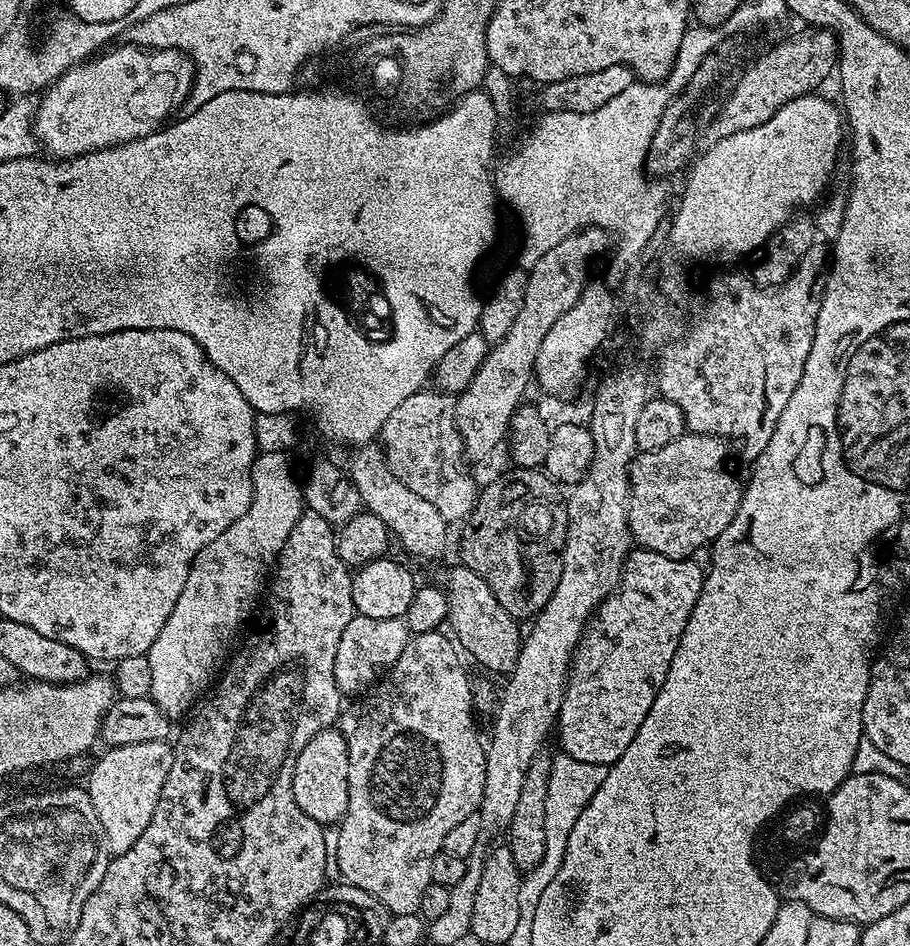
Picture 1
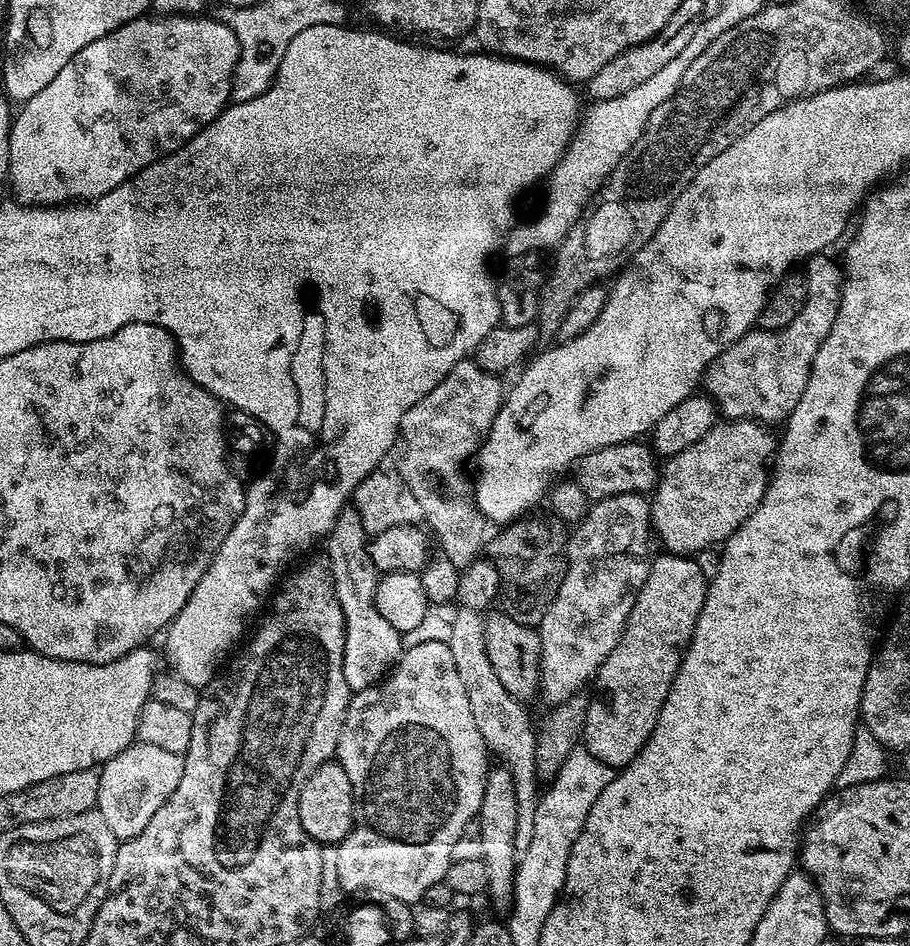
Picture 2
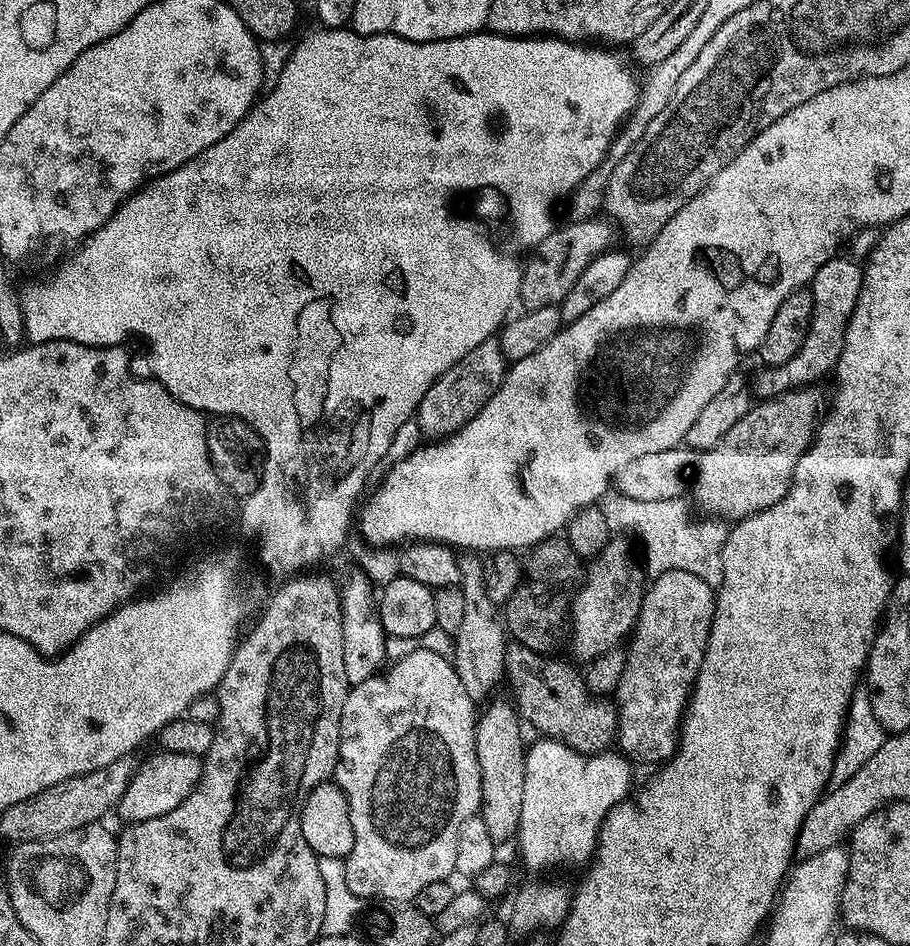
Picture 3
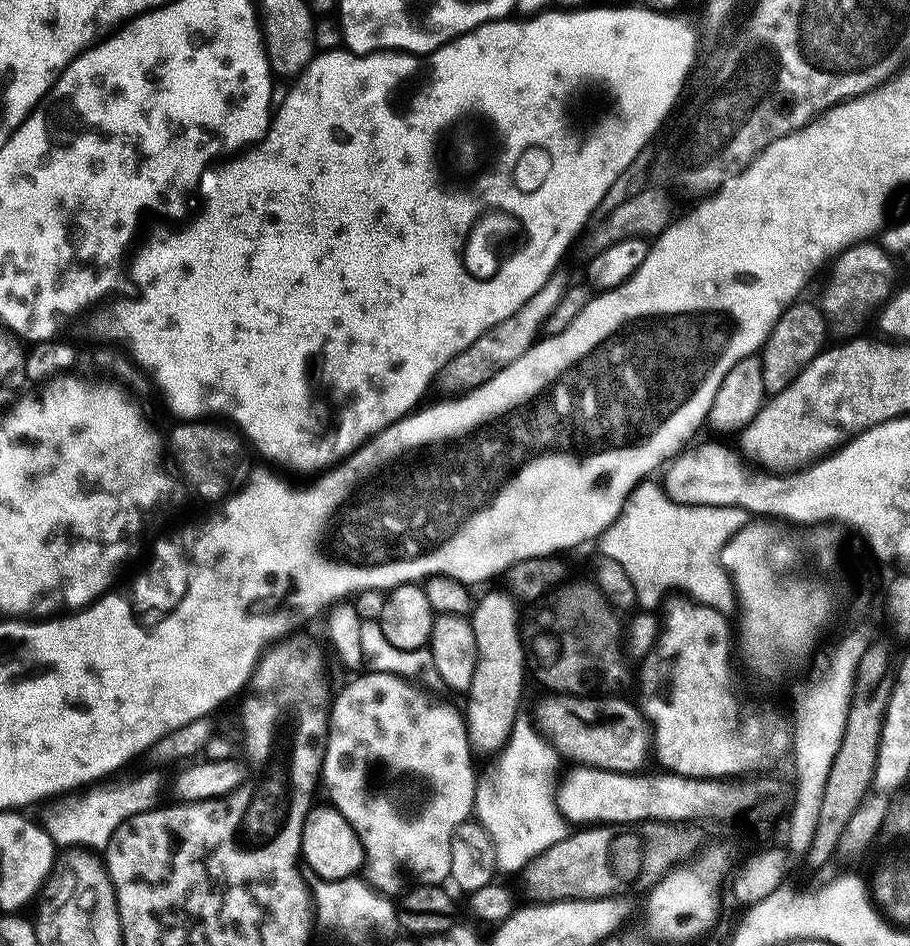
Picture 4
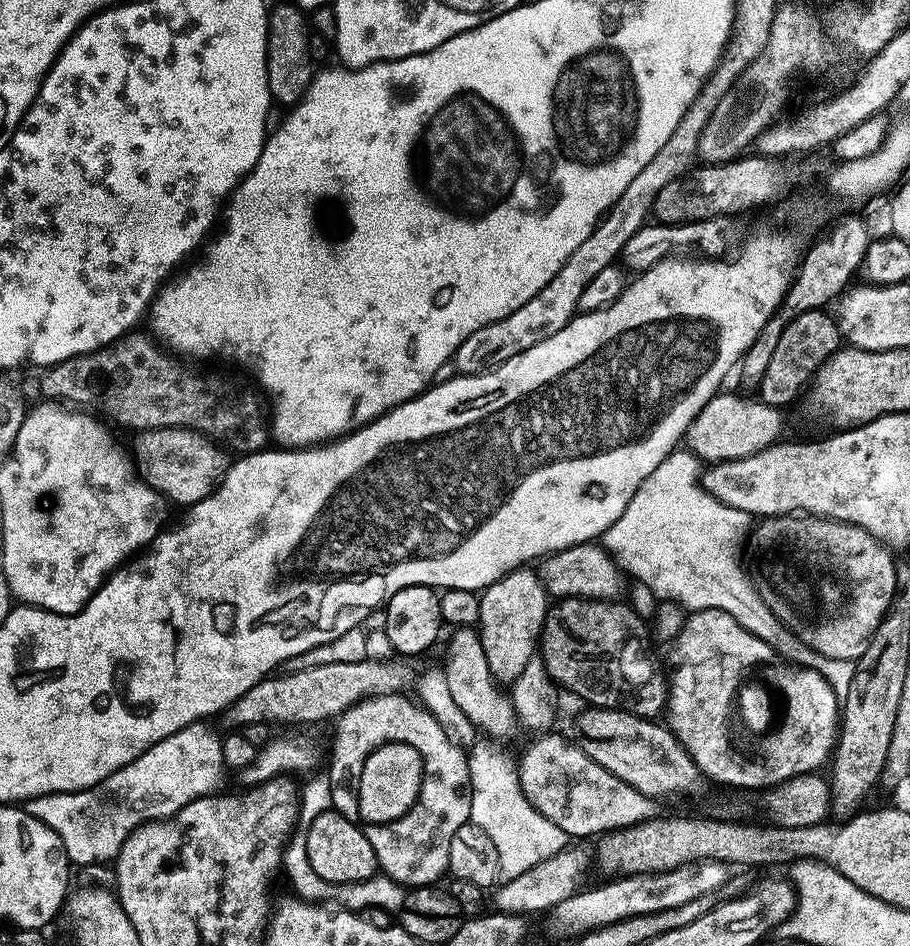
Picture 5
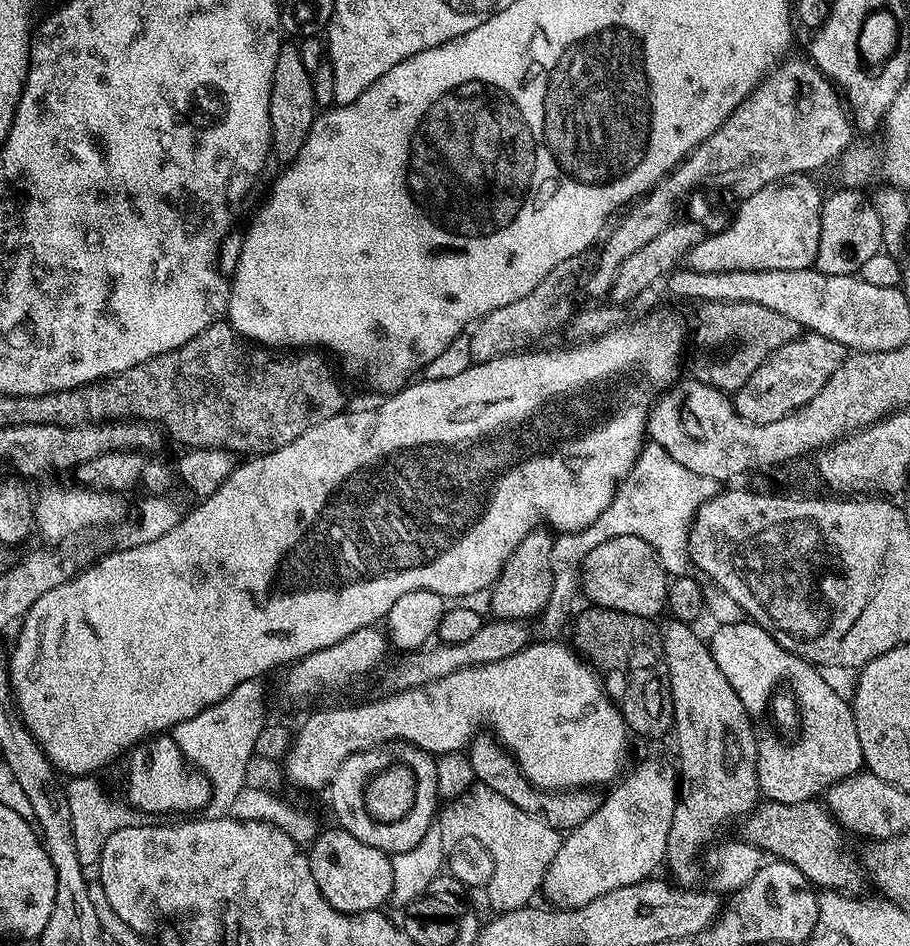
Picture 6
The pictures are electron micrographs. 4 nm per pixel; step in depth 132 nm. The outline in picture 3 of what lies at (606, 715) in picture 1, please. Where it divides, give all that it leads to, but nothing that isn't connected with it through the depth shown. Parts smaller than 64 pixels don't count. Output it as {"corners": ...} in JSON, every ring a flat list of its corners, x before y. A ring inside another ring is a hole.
{"corners":[[690,570,663,572,647,585,636,626,630,633,632,645,627,645,626,648,625,669,622,670,621,680,614,693,615,743,629,761,637,765,656,766,665,760,671,760,676,753,676,747,672,744,672,732,680,734,680,721,684,719,684,709,688,706,692,684,706,654,706,642,710,638,715,609,716,592,705,580,698,578,698,574,690,574]]}

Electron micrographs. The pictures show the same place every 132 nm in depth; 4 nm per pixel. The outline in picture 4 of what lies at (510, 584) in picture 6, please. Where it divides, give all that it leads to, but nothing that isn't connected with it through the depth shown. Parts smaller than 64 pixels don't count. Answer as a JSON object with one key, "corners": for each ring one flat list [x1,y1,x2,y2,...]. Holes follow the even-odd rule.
{"corners":[[507,591,488,592,484,597,475,601,470,613,474,642,476,643,476,665,474,678,466,689,468,696,468,712,466,708,466,723,468,725,468,743,472,745,473,753,499,753,507,744,512,727,517,716,521,715,520,699,524,696,524,656,526,660,526,640,522,635,522,612,518,609,517,601,509,596]]}

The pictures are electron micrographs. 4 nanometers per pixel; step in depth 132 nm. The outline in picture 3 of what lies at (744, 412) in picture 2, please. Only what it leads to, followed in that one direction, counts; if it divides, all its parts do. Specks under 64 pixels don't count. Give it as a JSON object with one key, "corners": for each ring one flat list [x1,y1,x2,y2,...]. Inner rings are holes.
{"corners":[[840,254,823,264,813,278,810,291,812,294,812,321,806,338,790,362,765,367,754,380,754,392,757,397,781,396,784,392,793,392,795,388,815,385,824,375,835,369,842,354,846,326,850,314,858,302,858,294,864,285,863,267,855,259]]}

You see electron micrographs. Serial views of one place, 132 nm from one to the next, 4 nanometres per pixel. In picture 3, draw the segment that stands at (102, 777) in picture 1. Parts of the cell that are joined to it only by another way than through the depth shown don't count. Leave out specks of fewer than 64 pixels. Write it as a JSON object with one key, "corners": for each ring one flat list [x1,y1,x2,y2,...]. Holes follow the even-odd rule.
{"corners":[[163,750,149,760,139,761,135,774,126,786,126,794,122,794,118,805,118,813,128,824,146,822,150,818,158,818,162,814,170,814,174,806,178,806,191,792,196,790,200,782,202,760,190,754,174,754]]}

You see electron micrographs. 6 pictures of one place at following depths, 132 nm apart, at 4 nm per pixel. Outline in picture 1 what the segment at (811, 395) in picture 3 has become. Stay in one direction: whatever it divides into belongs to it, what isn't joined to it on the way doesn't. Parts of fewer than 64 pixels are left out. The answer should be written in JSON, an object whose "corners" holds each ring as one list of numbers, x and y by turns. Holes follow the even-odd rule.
{"corners":[[685,434,670,442,670,446,662,446,662,450,637,455,630,469,632,494,628,505,628,527,632,530,633,541,641,549,657,552,671,560,687,560,698,549,709,547,718,534,734,522,742,495,742,480,728,469,728,448,729,441,721,436]]}

